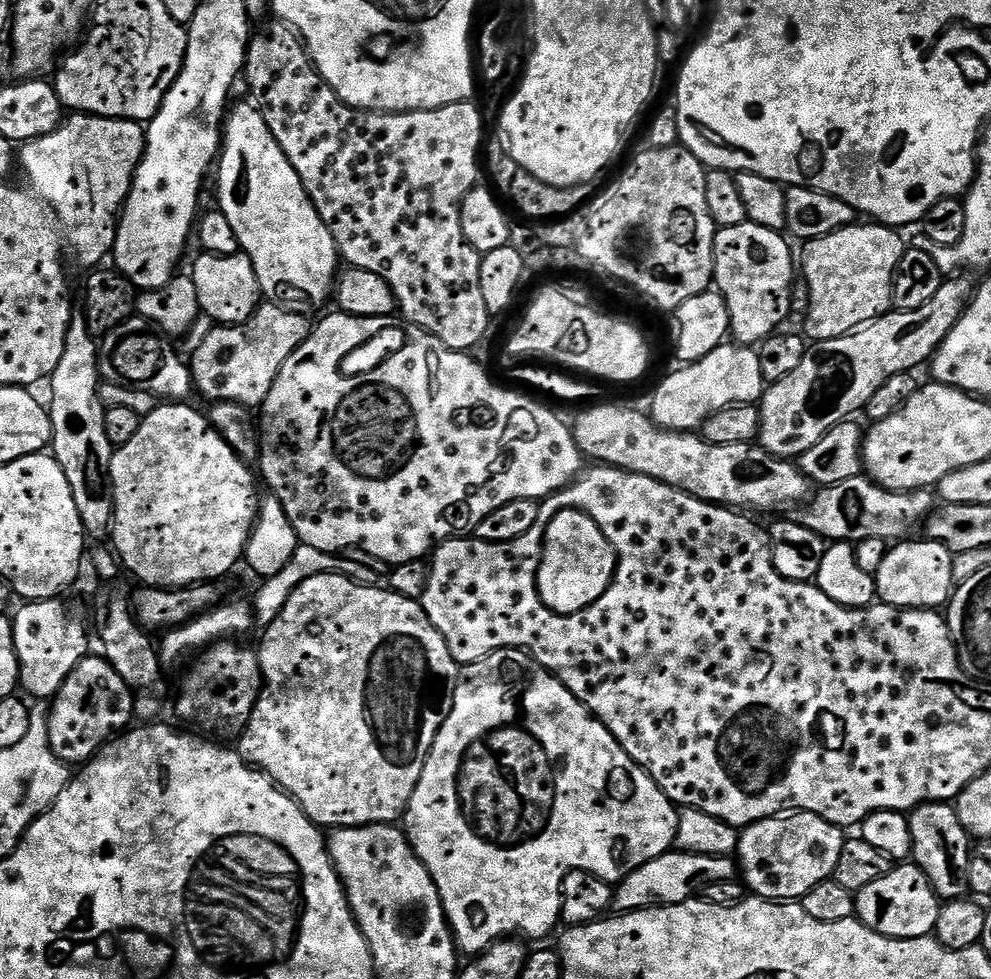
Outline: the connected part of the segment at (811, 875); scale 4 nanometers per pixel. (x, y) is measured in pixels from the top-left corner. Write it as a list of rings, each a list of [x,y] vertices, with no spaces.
[[[797,812],[755,820],[740,832],[735,850],[738,872],[753,897],[777,902],[800,902],[814,886],[832,879],[832,871],[838,866],[845,829],[826,822],[813,812]]]

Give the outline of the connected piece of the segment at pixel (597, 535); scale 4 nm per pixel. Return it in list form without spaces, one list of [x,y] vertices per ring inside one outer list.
[[[573,508],[562,510],[550,522],[548,529],[544,531],[544,542],[542,545],[542,559],[540,569],[536,572],[536,589],[540,595],[541,602],[560,616],[569,616],[575,612],[581,612],[583,608],[588,608],[612,584],[616,576],[616,552],[610,546],[606,534],[592,519],[583,514],[578,514]]]

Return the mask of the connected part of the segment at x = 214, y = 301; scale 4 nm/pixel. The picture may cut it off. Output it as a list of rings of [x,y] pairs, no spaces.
[[[239,251],[235,252],[233,256],[200,254],[197,257],[190,269],[190,275],[197,291],[199,311],[209,321],[220,326],[246,323],[262,303],[260,283],[254,274],[254,266],[248,255]]]

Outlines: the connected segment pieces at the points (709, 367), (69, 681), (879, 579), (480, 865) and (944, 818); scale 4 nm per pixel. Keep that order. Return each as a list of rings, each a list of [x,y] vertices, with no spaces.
[[[725,342],[706,354],[706,358],[677,369],[657,386],[650,407],[652,421],[670,432],[692,432],[718,410],[731,404],[756,404],[766,391],[760,354],[752,346]]]
[[[103,655],[85,656],[51,697],[52,709],[46,712],[50,750],[69,766],[83,765],[133,723],[133,699],[134,693],[122,682],[122,674],[118,674]]]
[[[905,538],[889,547],[876,571],[876,594],[881,604],[895,608],[940,610],[954,591],[954,553],[937,540]]]
[[[503,648],[491,652],[485,660],[469,664],[463,669],[462,678],[456,681],[450,714],[434,738],[434,746],[422,766],[422,778],[418,778],[418,786],[414,786],[408,810],[402,817],[408,843],[416,851],[416,857],[426,866],[430,878],[434,878],[434,886],[438,888],[438,894],[444,903],[444,913],[452,927],[457,949],[461,953],[472,952],[471,954],[484,953],[492,944],[505,938],[529,936],[532,940],[540,940],[543,936],[550,935],[556,924],[561,923],[560,891],[568,872],[589,872],[599,880],[615,886],[634,870],[646,866],[646,862],[654,862],[654,858],[673,851],[679,821],[677,805],[669,800],[668,795],[654,782],[654,778],[650,778],[650,774],[637,766],[630,754],[626,754],[626,750],[622,750],[604,723],[597,720],[581,700],[574,698],[572,691],[557,676],[547,672],[519,648]]]
[[[948,802],[919,804],[912,809],[908,821],[912,839],[911,859],[924,871],[936,895],[944,902],[967,897],[970,837],[962,826],[955,807]]]

